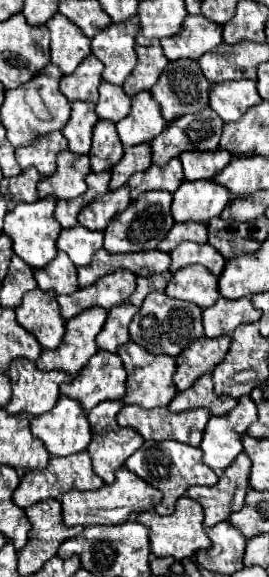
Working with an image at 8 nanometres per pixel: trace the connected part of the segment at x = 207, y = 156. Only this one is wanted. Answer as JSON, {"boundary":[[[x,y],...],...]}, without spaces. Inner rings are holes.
{"boundary":[[[213,149],[213,151],[185,151],[181,155],[183,171],[187,181],[195,179],[213,179],[217,171],[221,171],[231,161],[231,153],[225,153],[225,149]]]}

